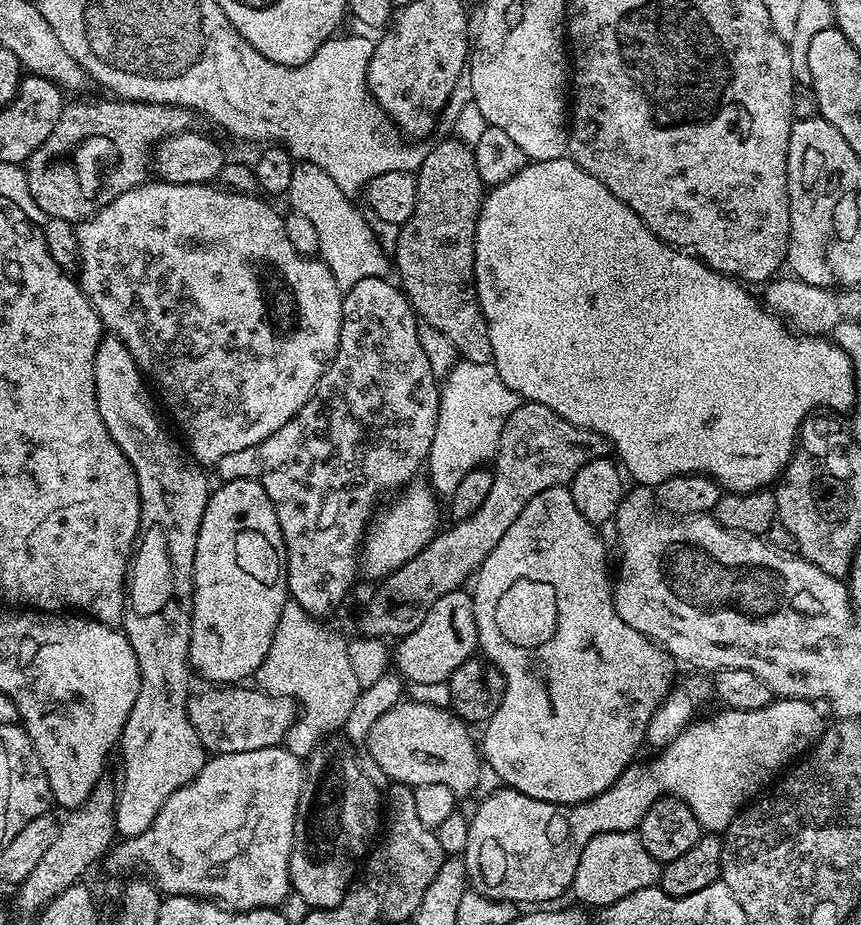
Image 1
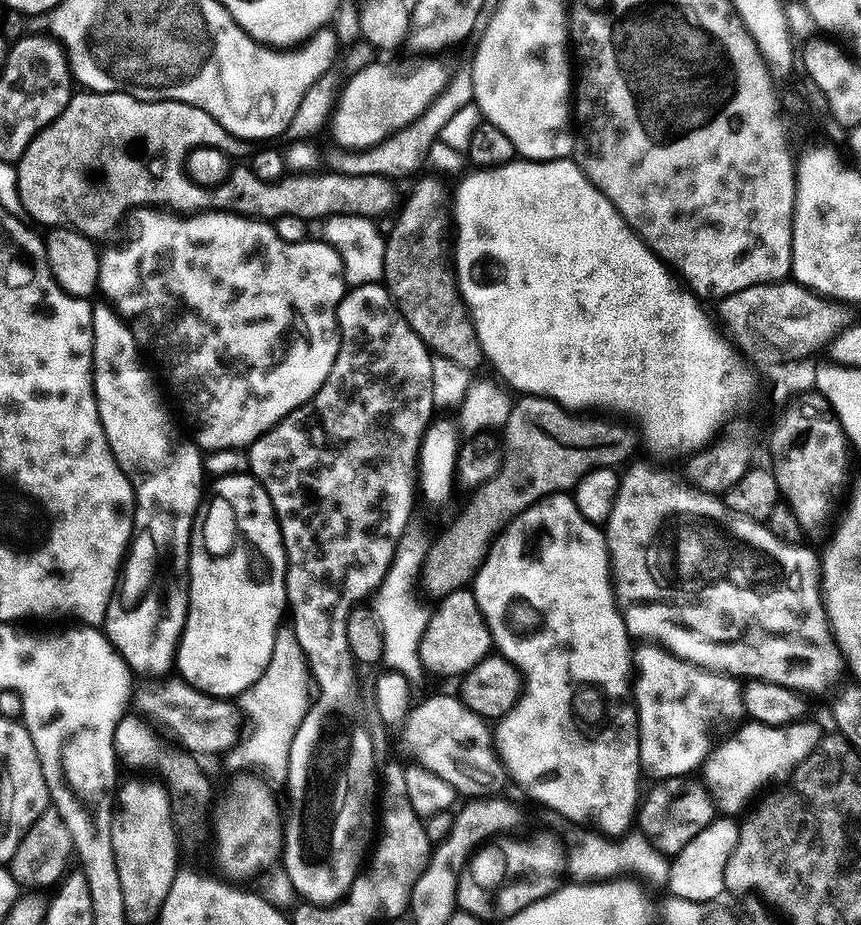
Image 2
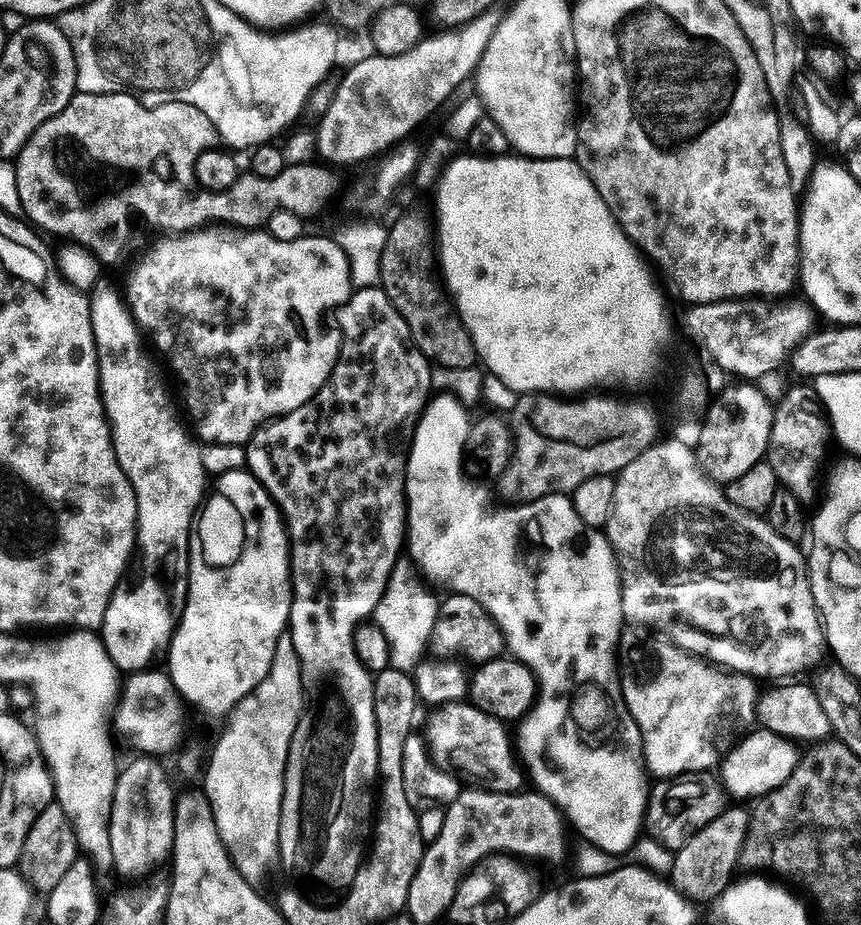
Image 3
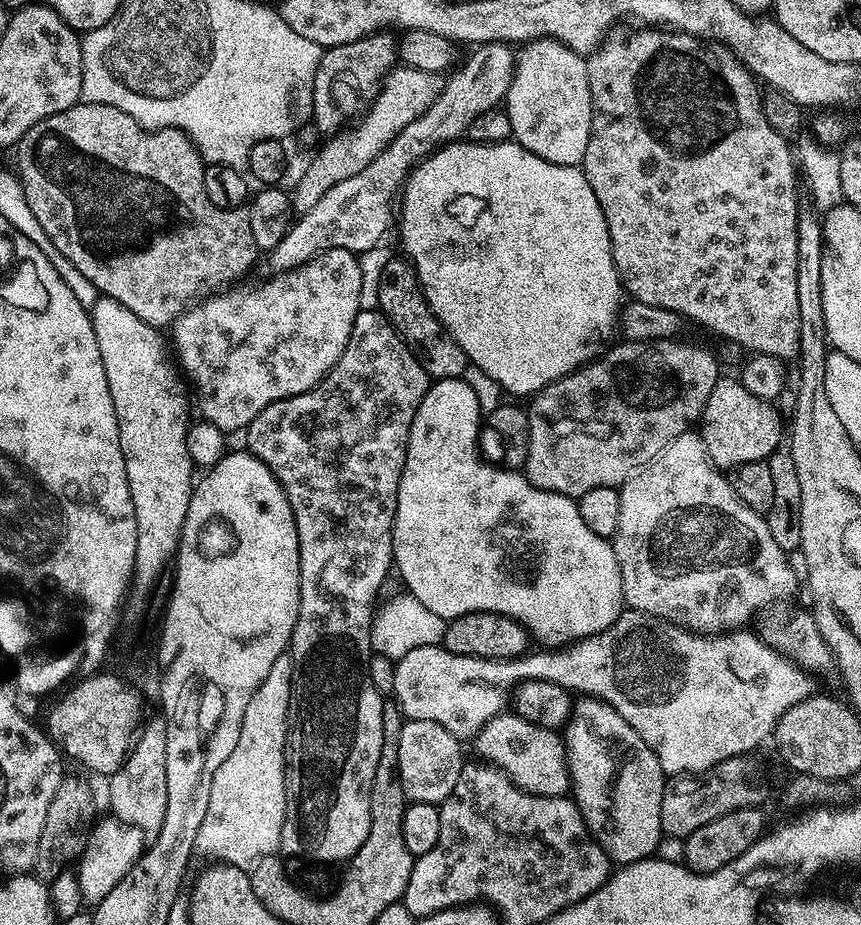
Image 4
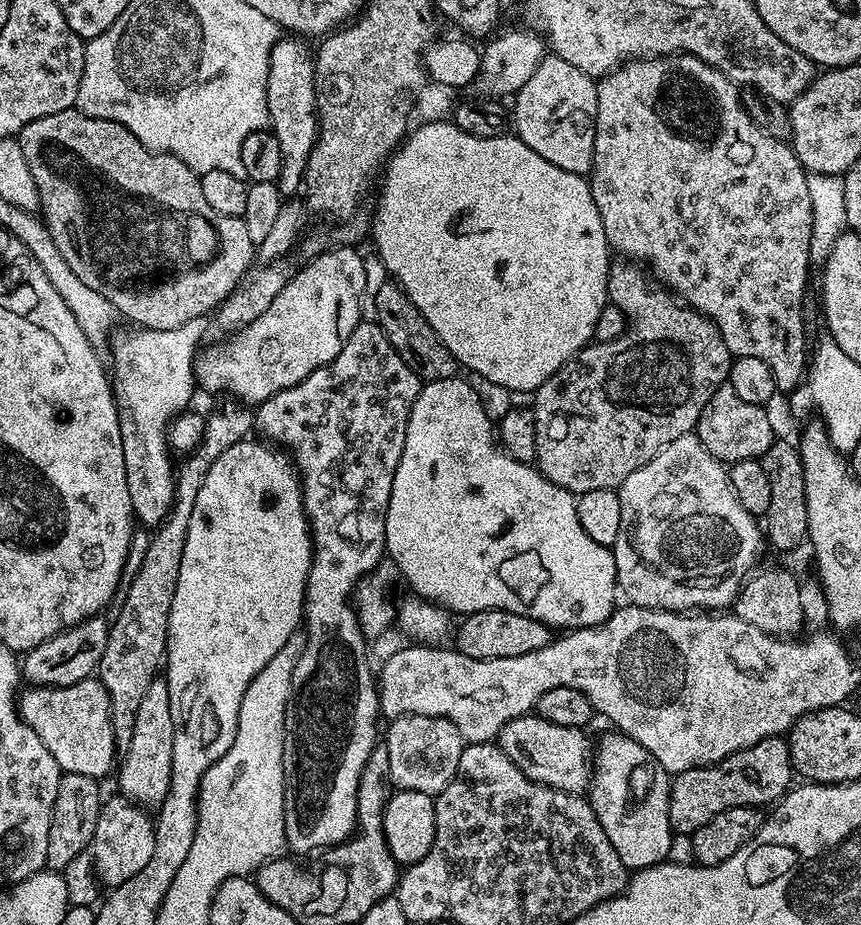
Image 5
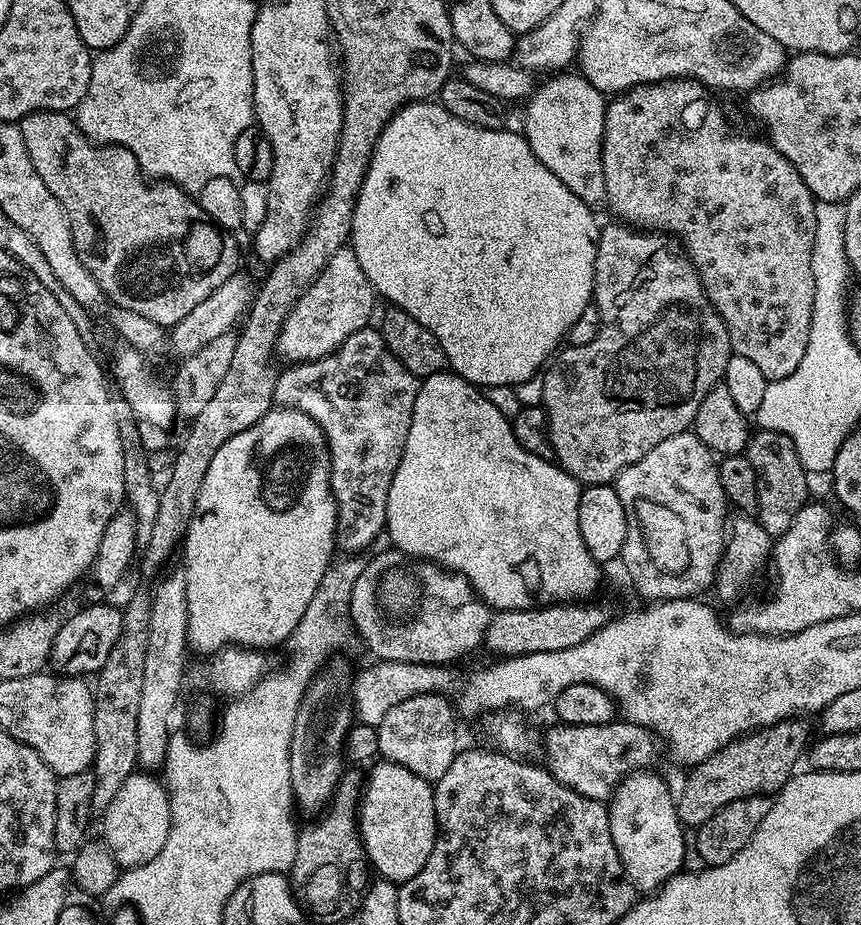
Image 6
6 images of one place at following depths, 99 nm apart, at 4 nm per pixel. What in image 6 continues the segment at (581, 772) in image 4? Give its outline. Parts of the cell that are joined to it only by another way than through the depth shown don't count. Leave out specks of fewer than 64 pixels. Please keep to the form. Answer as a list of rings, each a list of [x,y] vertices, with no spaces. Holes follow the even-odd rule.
[[[652,770],[629,772],[621,784],[607,801],[608,817],[610,818],[610,836],[614,838],[614,850],[618,850],[618,858],[624,867],[624,874],[632,882],[637,893],[655,893],[671,876],[684,868],[684,838],[685,825],[680,823],[676,813],[674,792],[668,789],[668,784],[660,776],[655,776]]]

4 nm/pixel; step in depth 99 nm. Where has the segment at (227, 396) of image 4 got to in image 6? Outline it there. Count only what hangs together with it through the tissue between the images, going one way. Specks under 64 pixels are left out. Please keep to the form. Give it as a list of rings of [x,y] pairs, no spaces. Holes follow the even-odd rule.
[[[345,246],[326,262],[318,278],[298,298],[276,339],[276,352],[284,362],[311,362],[329,356],[350,334],[369,327],[374,293],[351,246]]]

